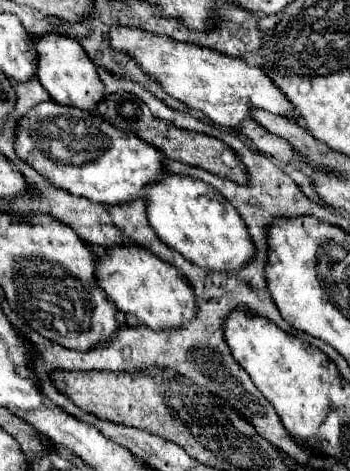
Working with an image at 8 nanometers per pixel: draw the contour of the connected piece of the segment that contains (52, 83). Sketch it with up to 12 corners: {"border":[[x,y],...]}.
{"border":[[35,42],[37,78],[57,104],[93,112],[105,96],[79,42]]}

